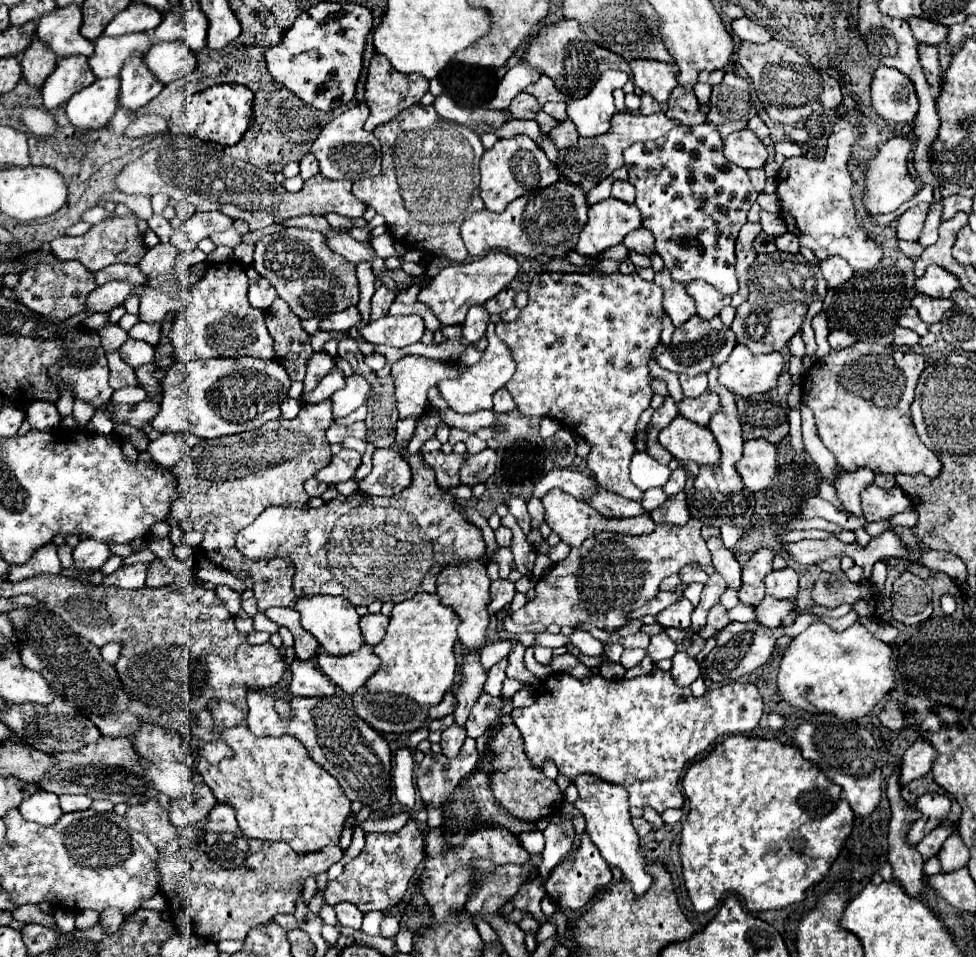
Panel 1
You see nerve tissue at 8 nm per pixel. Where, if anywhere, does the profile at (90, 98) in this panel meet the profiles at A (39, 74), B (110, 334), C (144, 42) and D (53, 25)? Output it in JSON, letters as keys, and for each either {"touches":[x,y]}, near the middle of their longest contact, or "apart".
{"A":"apart","B":"apart","C":{"touches":[108,77]},"D":"apart"}

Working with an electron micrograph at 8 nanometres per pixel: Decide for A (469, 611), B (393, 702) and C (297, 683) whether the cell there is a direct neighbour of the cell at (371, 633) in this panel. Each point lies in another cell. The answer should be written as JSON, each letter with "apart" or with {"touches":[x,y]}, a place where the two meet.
{"A":"apart","B":{"touches":[385,632]},"C":"apart"}

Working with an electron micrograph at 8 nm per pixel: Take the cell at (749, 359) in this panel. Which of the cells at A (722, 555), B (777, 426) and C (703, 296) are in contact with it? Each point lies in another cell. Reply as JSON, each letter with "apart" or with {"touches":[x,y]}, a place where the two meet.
{"A":"apart","B":{"touches":[764,391]},"C":"apart"}

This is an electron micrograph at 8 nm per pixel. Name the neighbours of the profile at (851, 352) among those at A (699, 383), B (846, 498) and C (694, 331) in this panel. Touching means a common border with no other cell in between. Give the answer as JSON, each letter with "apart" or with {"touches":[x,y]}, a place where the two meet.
{"A":"apart","B":{"touches":[857,468]},"C":"apart"}

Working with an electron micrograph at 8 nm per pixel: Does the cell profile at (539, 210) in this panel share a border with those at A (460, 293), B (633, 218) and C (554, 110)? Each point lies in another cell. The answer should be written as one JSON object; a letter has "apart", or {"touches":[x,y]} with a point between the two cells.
{"A":{"touches":[495,250]},"B":{"touches":[581,228]},"C":"apart"}

